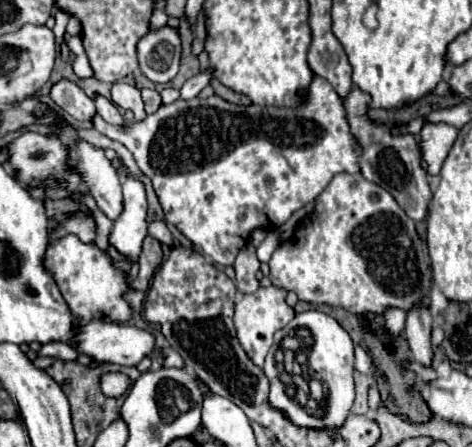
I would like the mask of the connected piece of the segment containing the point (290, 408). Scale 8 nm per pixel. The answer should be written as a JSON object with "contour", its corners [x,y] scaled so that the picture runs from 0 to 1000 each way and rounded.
{"contour":[[[646,696],[646,700],[633,700],[621,709],[621,718],[600,732],[587,749],[583,749],[583,763],[595,763],[604,749],[612,749],[612,740],[621,736],[633,736],[633,732],[646,732],[659,740],[659,758],[663,758],[663,772],[659,772],[659,785],[655,785],[655,830],[667,834],[680,857],[693,866],[693,884],[684,888],[680,902],[663,906],[663,915],[642,915],[629,897],[612,893],[608,879],[604,879],[604,861],[595,857],[591,848],[591,834],[587,834],[587,821],[583,821],[583,785],[591,772],[578,772],[566,803],[561,803],[561,817],[557,817],[557,830],[570,848],[570,861],[574,861],[574,875],[570,875],[570,902],[591,915],[621,951],[629,955],[642,955],[642,960],[718,960],[727,955],[744,911],[748,911],[748,897],[752,897],[752,861],[748,861],[748,767],[744,767],[744,754],[735,749],[735,740],[697,705],[680,700],[680,696]]]}

